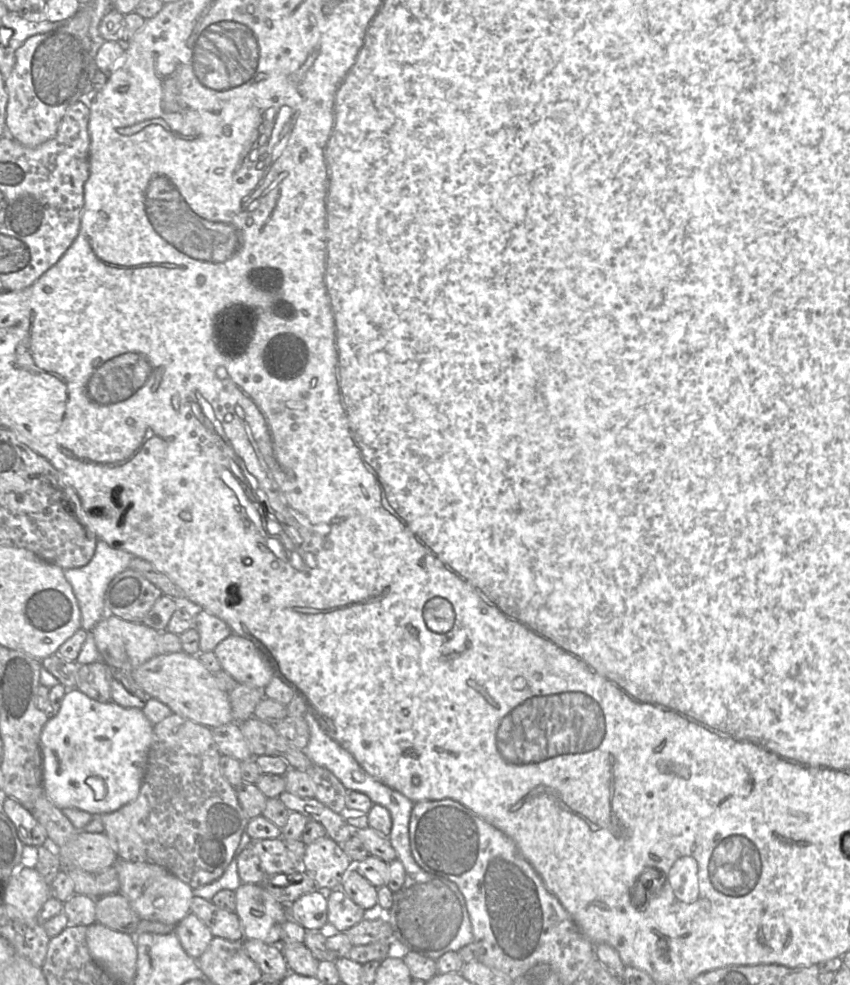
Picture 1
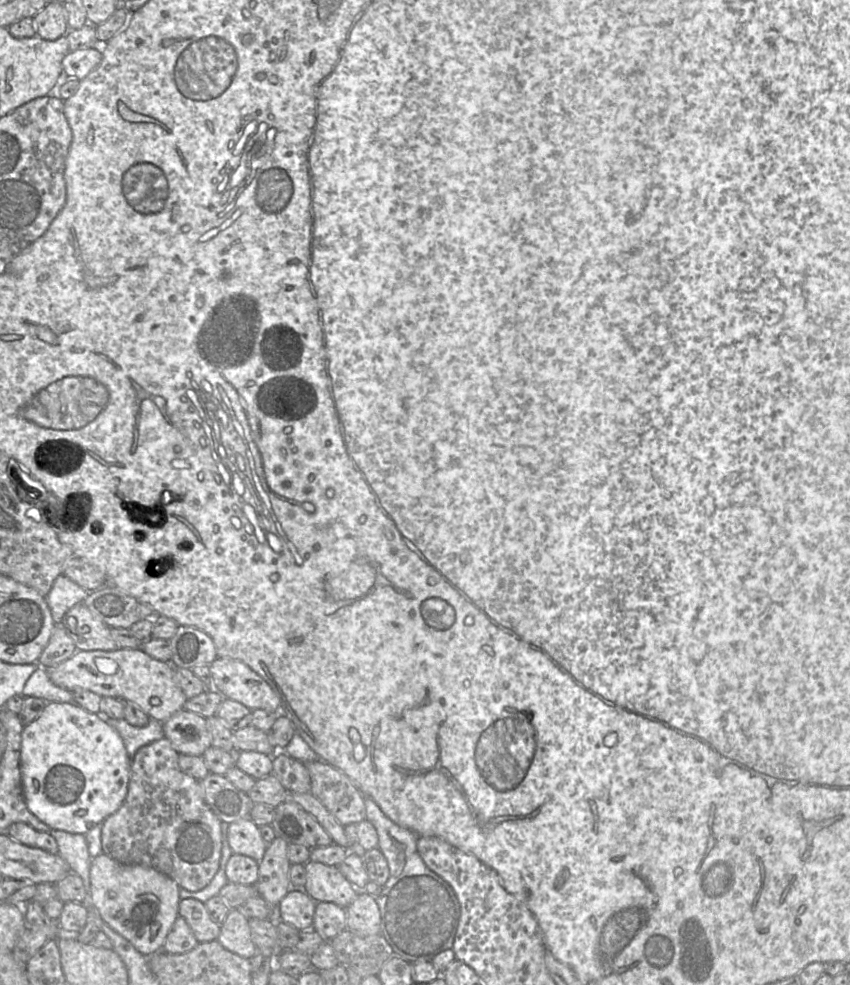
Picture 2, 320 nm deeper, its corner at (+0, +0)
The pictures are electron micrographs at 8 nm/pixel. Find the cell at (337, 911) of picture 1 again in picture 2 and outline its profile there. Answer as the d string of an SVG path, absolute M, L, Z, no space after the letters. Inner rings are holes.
M317 902L313 917L314 929L325 941L330 941L347 928L346 909L331 902Z

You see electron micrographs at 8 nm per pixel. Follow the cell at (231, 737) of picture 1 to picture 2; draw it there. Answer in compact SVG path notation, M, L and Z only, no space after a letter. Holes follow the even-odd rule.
M180 710L163 722L164 736L180 754L201 756L212 746L206 718Z

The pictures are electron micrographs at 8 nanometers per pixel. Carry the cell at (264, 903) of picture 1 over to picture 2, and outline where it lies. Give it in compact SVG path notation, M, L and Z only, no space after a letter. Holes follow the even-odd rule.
M236 908L229 911L221 924L217 940L227 950L247 959L258 952L251 938L249 919Z

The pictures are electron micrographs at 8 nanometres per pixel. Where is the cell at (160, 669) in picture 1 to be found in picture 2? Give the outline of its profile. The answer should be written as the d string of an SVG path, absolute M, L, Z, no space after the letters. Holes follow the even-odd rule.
M142 648L114 651L76 651L67 660L47 669L49 678L57 686L74 691L85 689L101 697L115 697L136 703L150 718L166 721L183 709L187 697L175 682L175 667L170 662L156 660Z

